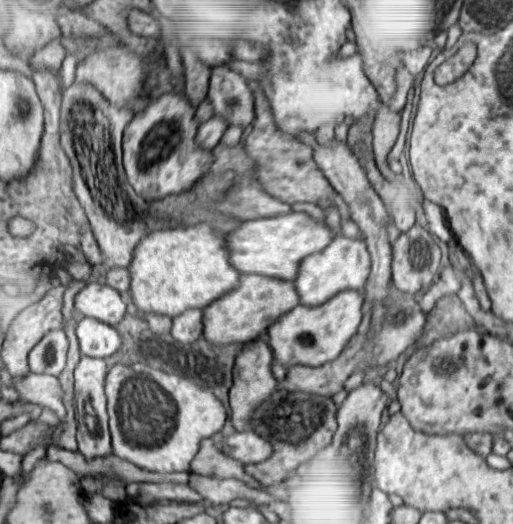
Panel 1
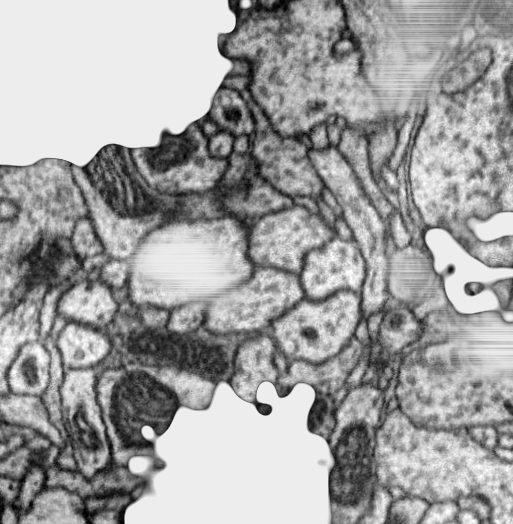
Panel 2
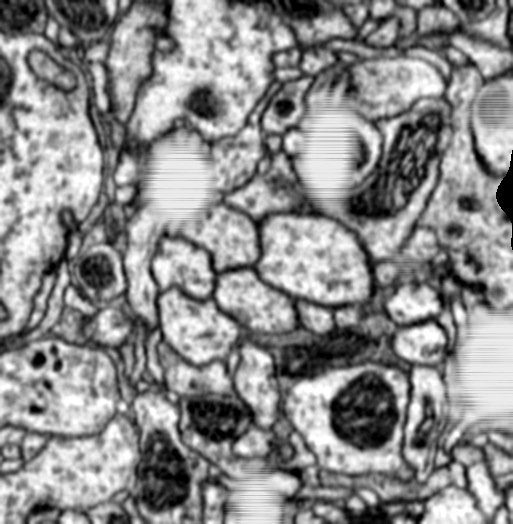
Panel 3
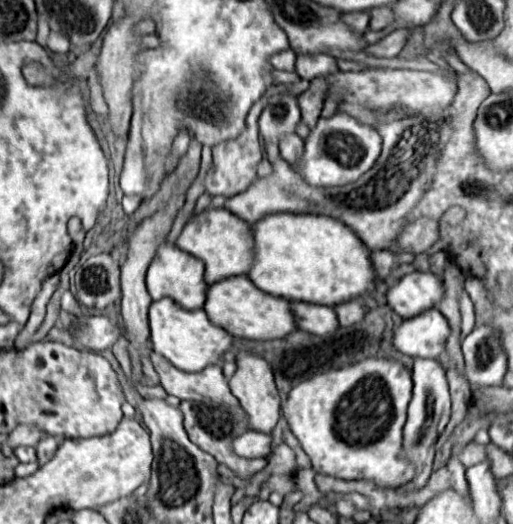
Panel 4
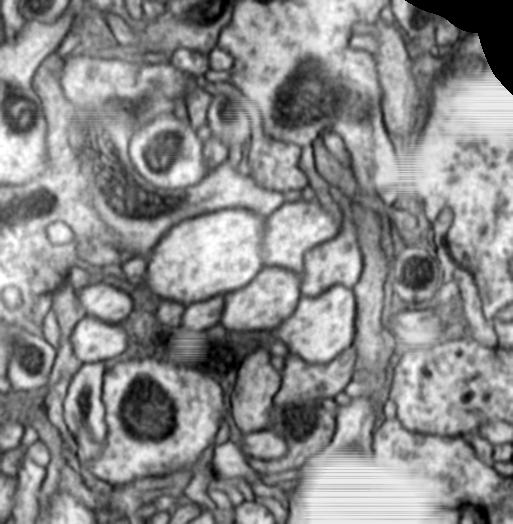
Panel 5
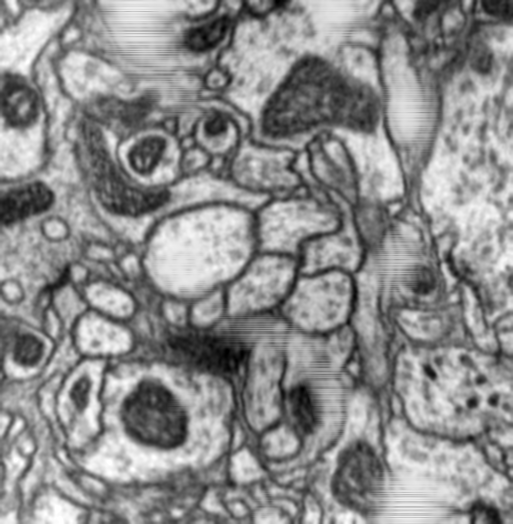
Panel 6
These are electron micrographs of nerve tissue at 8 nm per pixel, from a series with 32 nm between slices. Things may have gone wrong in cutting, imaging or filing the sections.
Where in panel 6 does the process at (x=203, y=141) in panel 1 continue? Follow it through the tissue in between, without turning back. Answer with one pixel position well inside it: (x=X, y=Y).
(x=194, y=162)

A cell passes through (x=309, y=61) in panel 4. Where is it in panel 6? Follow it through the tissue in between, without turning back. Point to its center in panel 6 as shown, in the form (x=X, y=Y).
(x=182, y=80)

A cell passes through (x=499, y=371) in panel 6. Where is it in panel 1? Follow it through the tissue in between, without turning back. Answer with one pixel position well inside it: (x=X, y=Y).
(x=466, y=383)

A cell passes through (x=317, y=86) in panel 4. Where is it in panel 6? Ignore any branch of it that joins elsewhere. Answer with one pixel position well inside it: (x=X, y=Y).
(x=186, y=122)

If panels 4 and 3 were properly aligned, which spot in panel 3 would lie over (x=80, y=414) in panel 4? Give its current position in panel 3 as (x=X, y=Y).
(x=71, y=412)

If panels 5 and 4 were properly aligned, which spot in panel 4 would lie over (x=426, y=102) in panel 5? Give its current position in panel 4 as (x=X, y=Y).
(x=85, y=109)

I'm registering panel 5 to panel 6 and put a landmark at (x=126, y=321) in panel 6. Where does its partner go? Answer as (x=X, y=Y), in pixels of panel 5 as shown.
(x=122, y=322)

